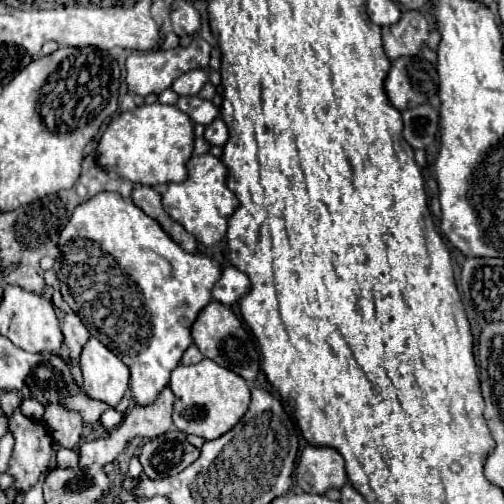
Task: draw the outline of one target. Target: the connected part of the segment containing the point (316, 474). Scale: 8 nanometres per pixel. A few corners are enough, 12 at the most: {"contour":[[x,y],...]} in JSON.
{"contour":[[307,446],[295,468],[303,492],[325,494],[347,482],[333,448]]}

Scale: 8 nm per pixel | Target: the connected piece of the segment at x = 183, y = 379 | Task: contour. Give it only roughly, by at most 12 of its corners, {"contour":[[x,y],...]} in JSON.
{"contour":[[207,358],[177,366],[175,426],[215,440],[251,402],[239,374]]}

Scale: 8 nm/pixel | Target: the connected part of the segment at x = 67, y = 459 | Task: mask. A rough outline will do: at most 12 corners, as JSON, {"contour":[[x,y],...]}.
{"contour":[[61,448],[57,452],[59,468],[77,466],[77,450]]}

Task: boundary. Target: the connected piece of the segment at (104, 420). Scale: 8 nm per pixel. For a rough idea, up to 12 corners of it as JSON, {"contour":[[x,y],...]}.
{"contour":[[115,408],[101,414],[101,424],[105,428],[115,428],[123,414]]}

